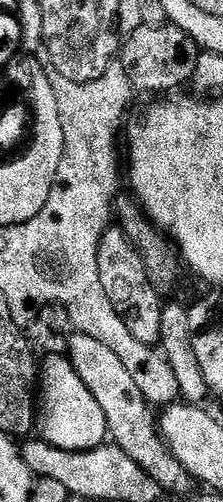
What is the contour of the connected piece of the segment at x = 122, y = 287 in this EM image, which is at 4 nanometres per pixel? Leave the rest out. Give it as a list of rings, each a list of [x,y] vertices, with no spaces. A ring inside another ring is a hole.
[[[113,226],[105,231],[99,248],[99,279],[103,280],[103,288],[111,304],[127,324],[131,336],[135,336],[139,344],[156,347],[163,328],[163,298],[151,284],[147,268],[143,268],[143,256],[139,256],[120,227]]]

